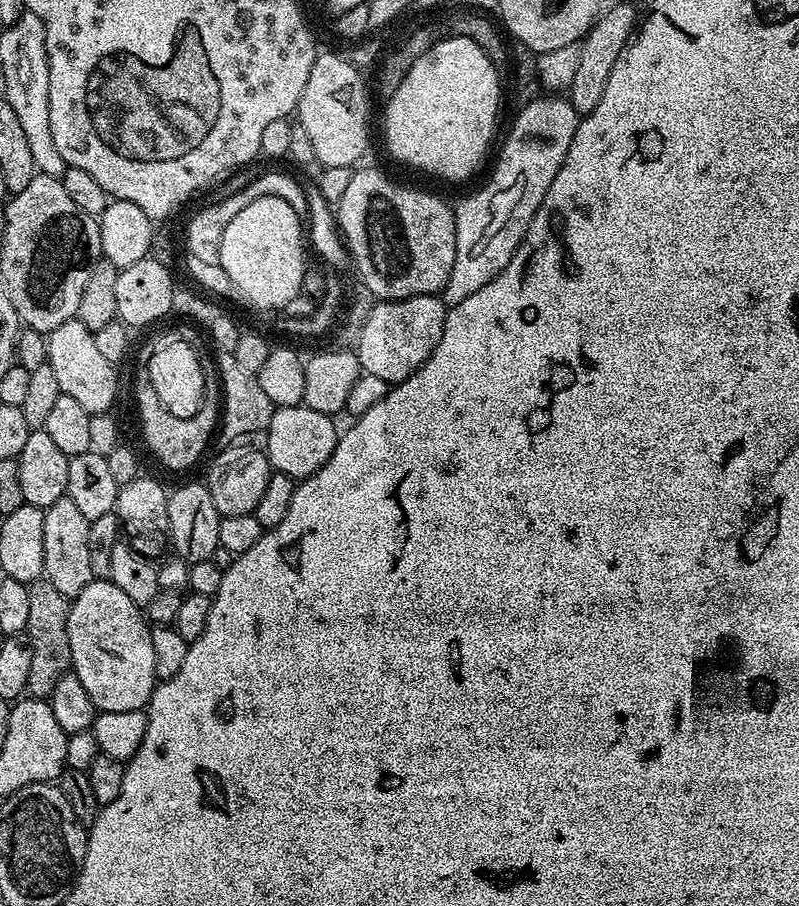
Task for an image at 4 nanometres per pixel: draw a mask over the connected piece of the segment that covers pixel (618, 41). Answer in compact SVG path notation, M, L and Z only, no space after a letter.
M616 4L605 7L592 24L592 29L580 41L578 67L574 73L574 82L566 89L566 98L574 106L578 114L587 114L598 106L602 98L602 90L606 90L606 78L610 78L610 70L614 70L614 61L622 54L622 46L632 39L638 27L638 12L632 4Z

